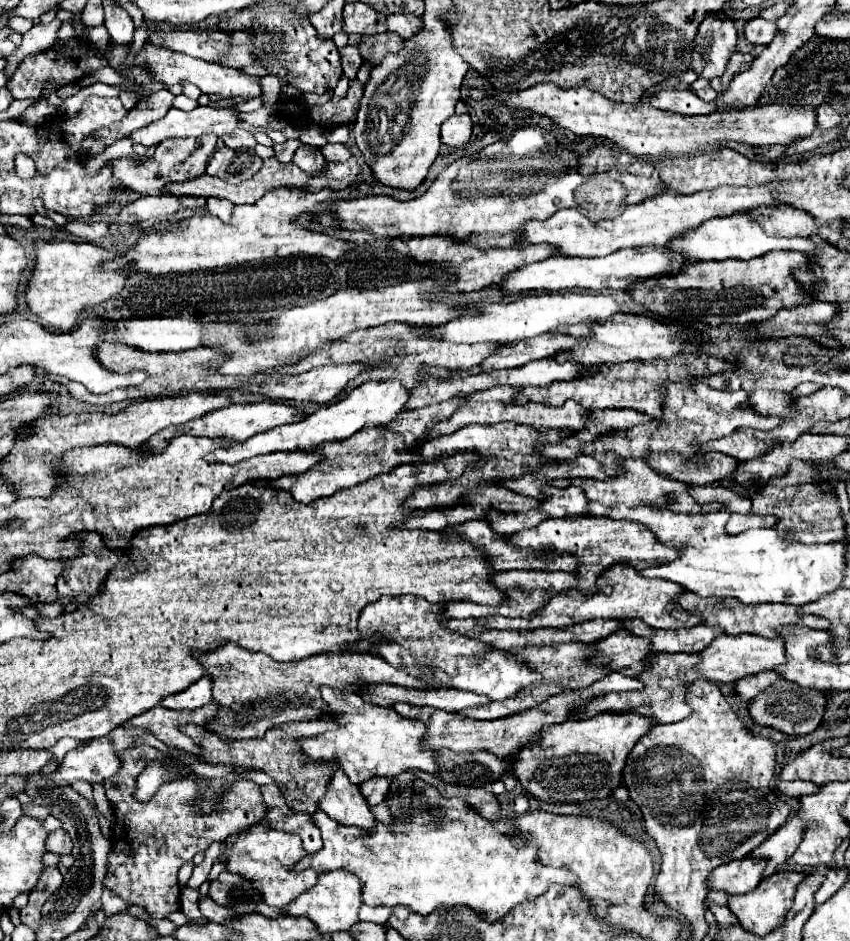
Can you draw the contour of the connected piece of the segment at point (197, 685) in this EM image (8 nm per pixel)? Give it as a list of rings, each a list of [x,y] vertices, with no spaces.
[[[205,675],[199,681],[195,681],[189,689],[185,689],[183,693],[169,695],[165,701],[161,701],[161,705],[165,705],[167,709],[175,709],[175,711],[199,709],[199,707],[203,707],[203,705],[213,701],[211,687],[213,687],[213,681],[211,681],[209,675]]]

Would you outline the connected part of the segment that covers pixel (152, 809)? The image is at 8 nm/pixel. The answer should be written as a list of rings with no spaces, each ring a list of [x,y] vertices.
[[[149,745],[127,749],[121,753],[121,771],[103,781],[107,799],[115,811],[105,887],[115,891],[127,903],[139,905],[153,917],[163,919],[179,911],[179,867],[191,861],[197,853],[203,853],[209,843],[225,841],[231,833],[259,823],[265,817],[265,801],[261,797],[261,787],[243,779],[229,787],[229,793],[223,795],[223,805],[213,809],[213,813],[203,813],[191,807],[193,799],[199,795],[199,787],[193,781],[183,779],[177,783],[165,783],[147,803],[139,803],[133,799],[135,777],[149,761],[159,757],[161,753]]]

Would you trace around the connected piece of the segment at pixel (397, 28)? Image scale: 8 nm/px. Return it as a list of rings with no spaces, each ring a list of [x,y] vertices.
[[[393,13],[387,15],[387,29],[399,33],[403,39],[409,37],[411,33],[421,29],[421,17],[413,17],[413,15],[401,15],[401,13]]]

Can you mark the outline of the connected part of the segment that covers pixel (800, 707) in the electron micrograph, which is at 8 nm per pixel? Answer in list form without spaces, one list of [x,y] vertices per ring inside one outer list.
[[[777,683],[771,689],[765,689],[759,697],[749,701],[749,713],[753,717],[755,723],[765,725],[765,727],[775,727],[781,733],[787,735],[807,735],[813,733],[823,717],[823,709],[825,709],[825,693],[819,691],[811,691],[811,689],[803,689],[799,685],[787,685],[787,683]]]

